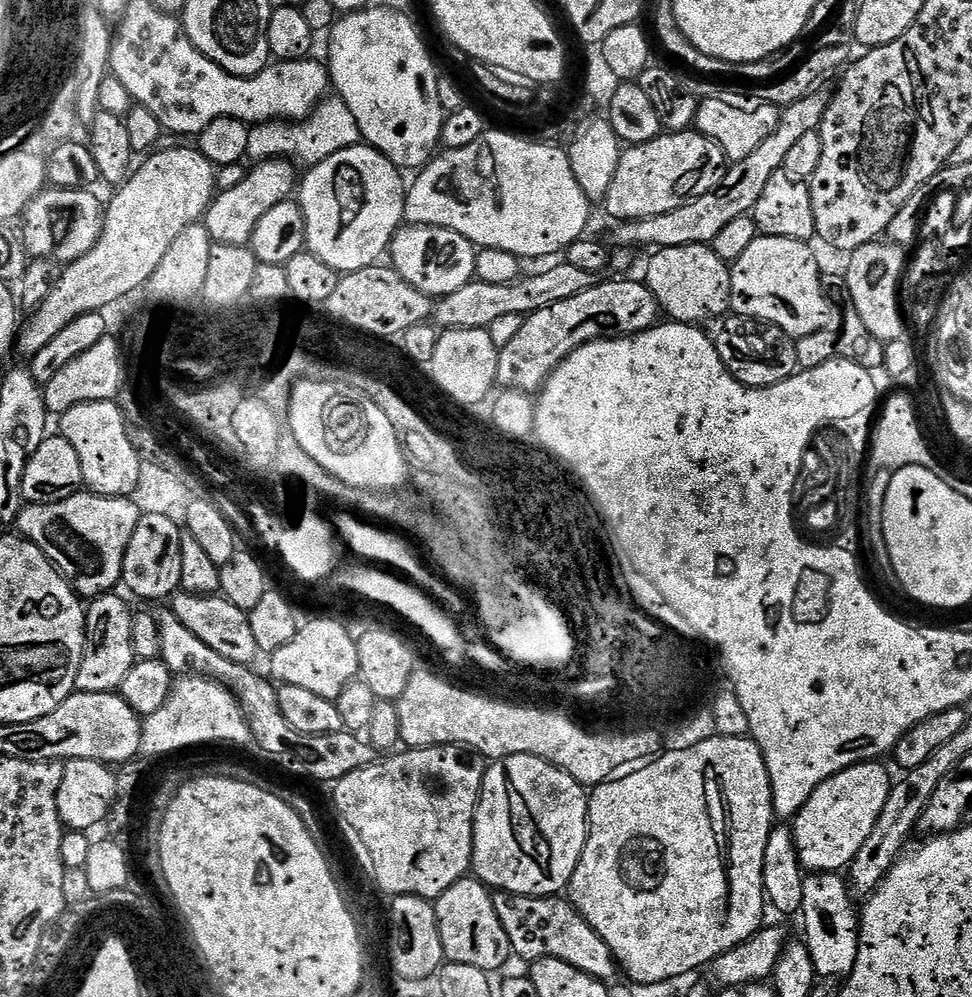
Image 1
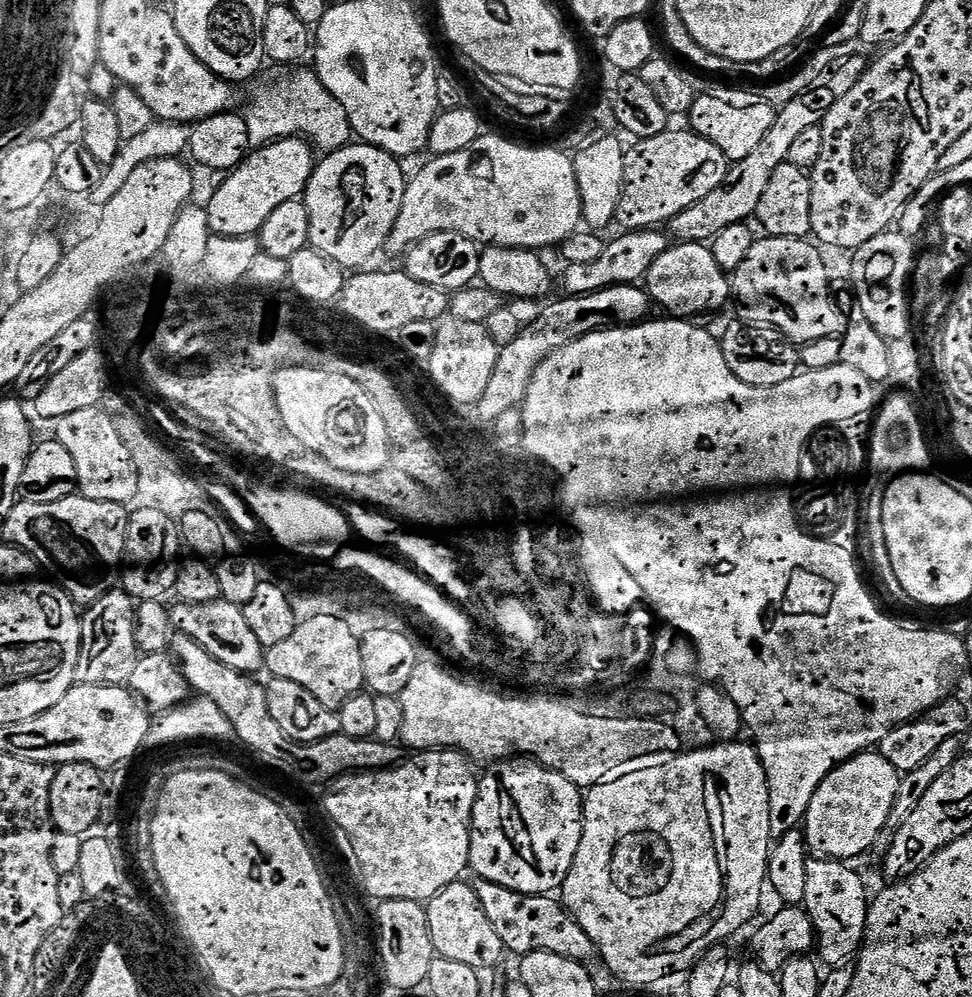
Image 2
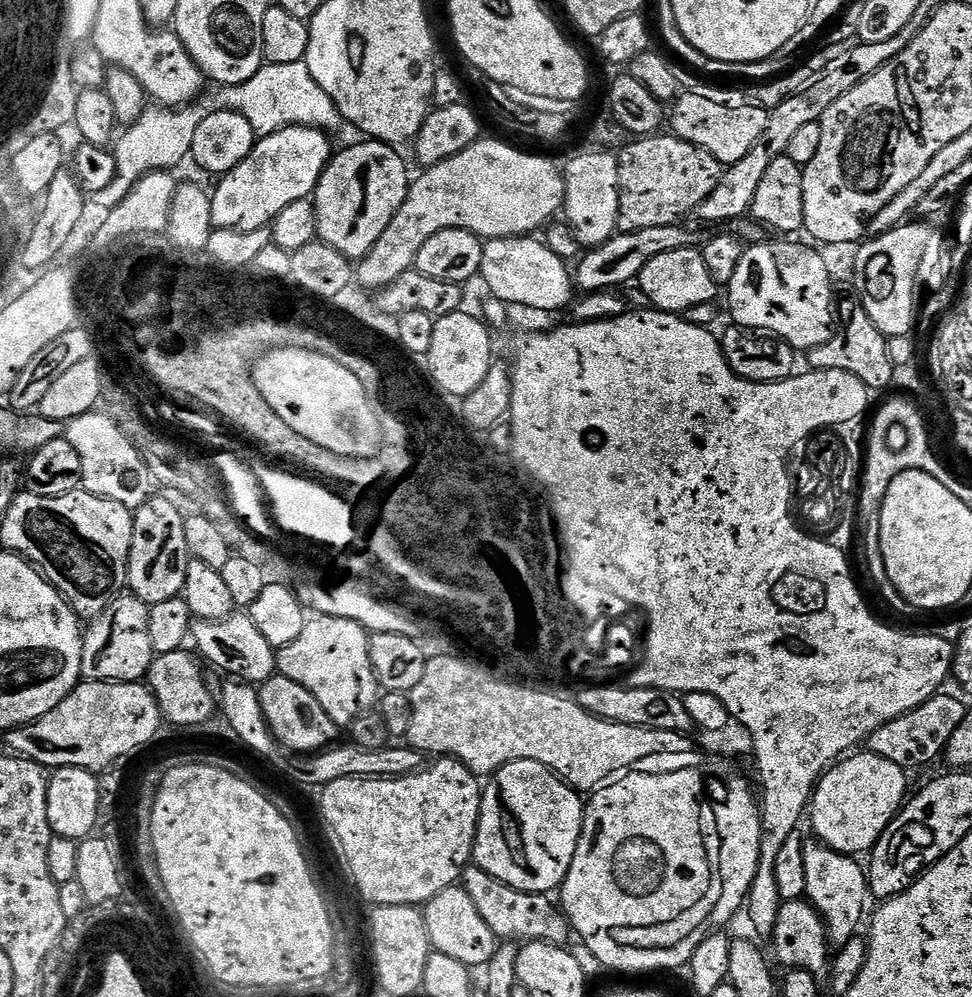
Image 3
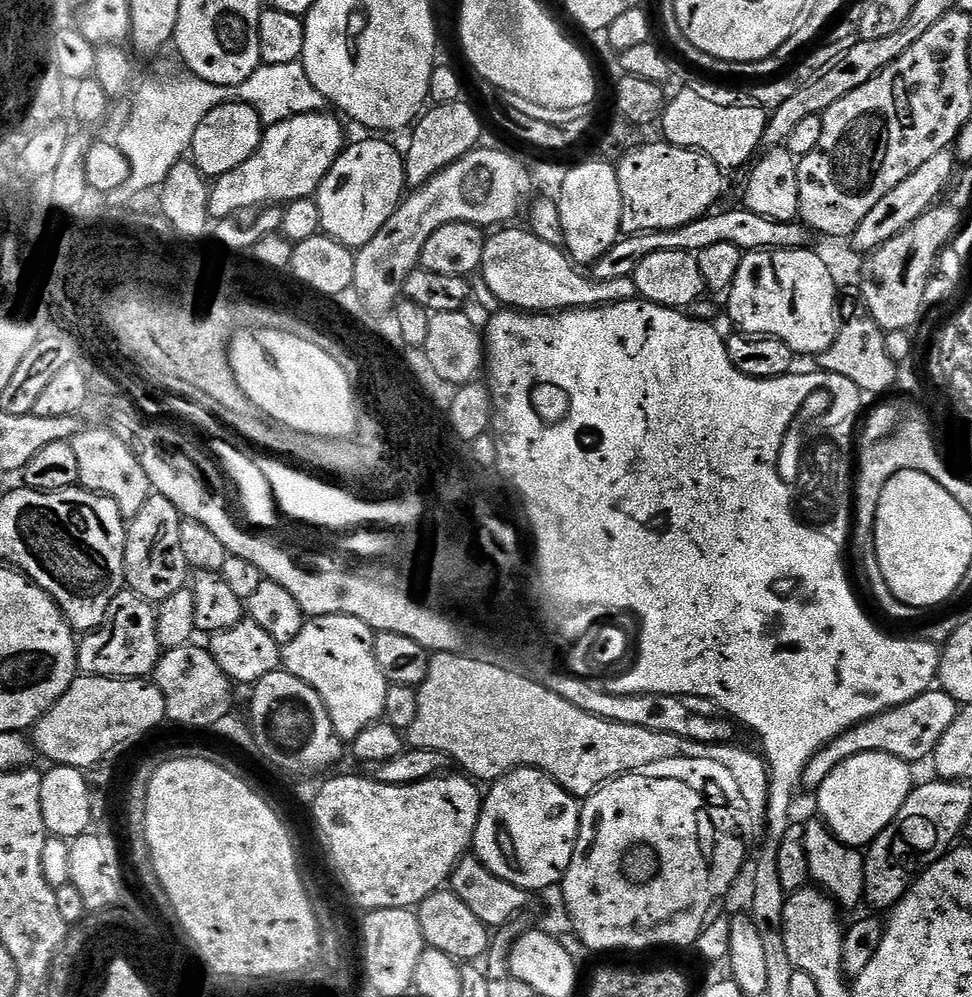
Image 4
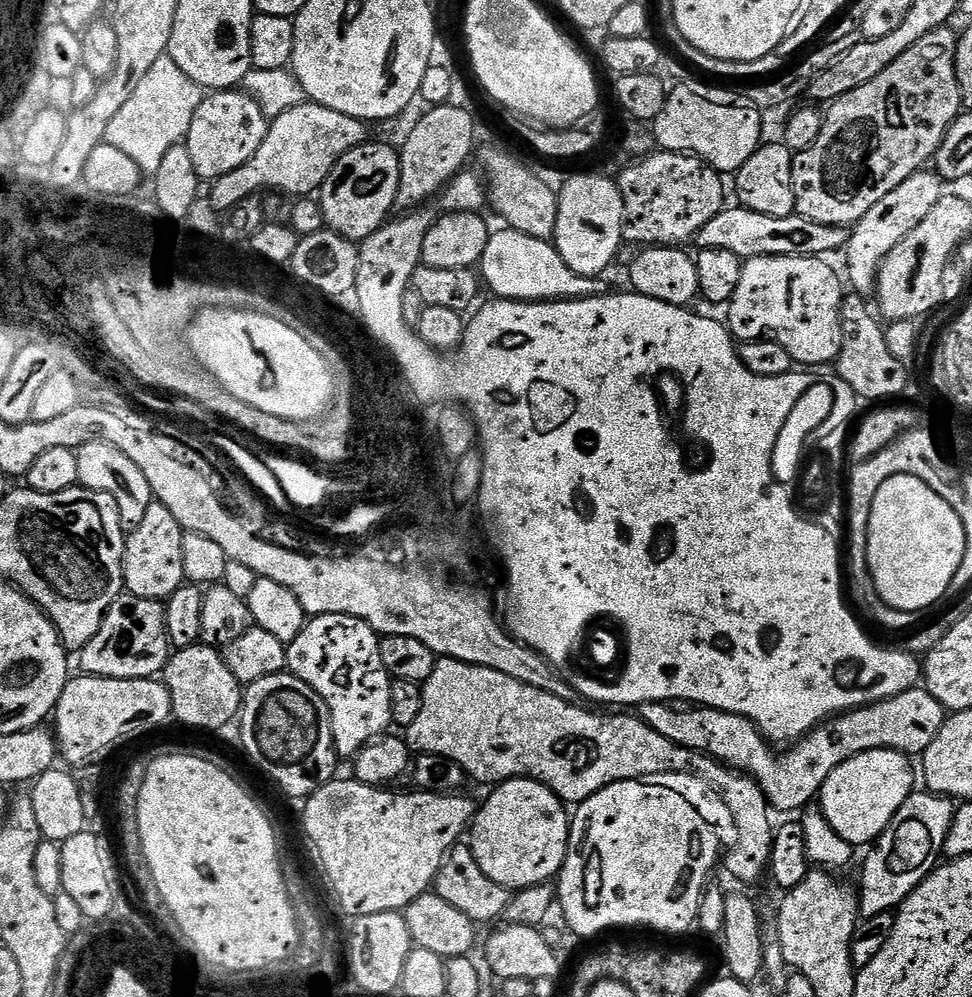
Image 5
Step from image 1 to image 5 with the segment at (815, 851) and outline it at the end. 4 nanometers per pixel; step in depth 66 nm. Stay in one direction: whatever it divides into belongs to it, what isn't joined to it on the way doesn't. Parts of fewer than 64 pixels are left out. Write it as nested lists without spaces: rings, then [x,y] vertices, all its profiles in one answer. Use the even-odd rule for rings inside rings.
[[[893,748],[866,750],[846,762],[842,762],[842,766],[838,766],[838,770],[834,770],[834,774],[830,774],[830,778],[826,778],[818,797],[818,806],[824,811],[824,817],[828,819],[830,826],[834,826],[834,830],[838,830],[838,834],[842,834],[842,838],[846,838],[846,842],[850,842],[854,846],[871,845],[884,833],[886,826],[890,826],[894,814],[898,814],[898,810],[904,805],[906,798],[912,795],[914,791],[912,764],[913,761],[909,757],[905,756],[903,752],[895,752]]]

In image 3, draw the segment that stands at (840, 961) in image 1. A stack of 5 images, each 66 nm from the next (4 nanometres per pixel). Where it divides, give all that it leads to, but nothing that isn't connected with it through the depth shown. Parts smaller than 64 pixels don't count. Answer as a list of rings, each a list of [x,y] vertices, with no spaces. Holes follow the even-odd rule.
[[[808,838],[804,841],[802,863],[806,865],[806,890],[804,896],[816,909],[824,921],[828,943],[839,950],[850,942],[860,931],[864,920],[864,911],[868,908],[870,893],[868,891],[868,874],[863,863],[855,855],[834,850],[822,840]]]

